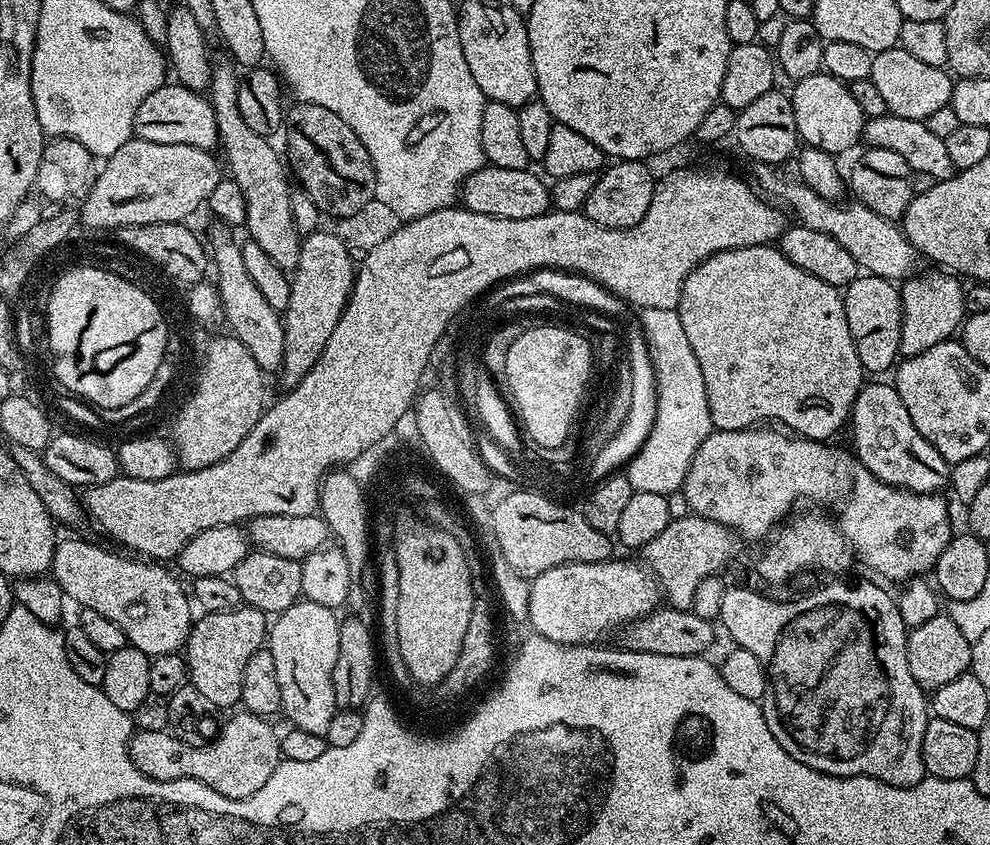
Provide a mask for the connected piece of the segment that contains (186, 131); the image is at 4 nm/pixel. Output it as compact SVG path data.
M165 82L158 90L154 90L154 94L150 94L150 98L142 102L142 106L138 106L134 132L146 142L185 144L209 150L220 144L218 123L209 97L178 82Z

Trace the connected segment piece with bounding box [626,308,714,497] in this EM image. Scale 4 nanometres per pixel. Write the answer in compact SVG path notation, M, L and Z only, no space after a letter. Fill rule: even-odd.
M642 308L638 316L639 331L648 344L649 358L656 374L657 416L645 444L626 465L626 475L633 492L671 497L672 492L679 493L683 489L690 462L694 454L698 454L698 446L702 446L702 442L706 442L708 435L714 431L706 382L677 309Z

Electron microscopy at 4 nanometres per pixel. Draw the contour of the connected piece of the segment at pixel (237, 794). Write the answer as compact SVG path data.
M243 710L232 715L236 714L223 721L219 736L207 746L182 742L168 730L146 730L137 731L129 740L128 753L134 766L151 780L197 780L226 798L250 798L266 786L270 774L280 765L280 736L265 717Z

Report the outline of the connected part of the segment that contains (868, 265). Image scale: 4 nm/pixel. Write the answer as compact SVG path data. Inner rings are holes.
M760 166L755 170L757 171L755 183L765 197L779 202L793 217L797 216L795 219L799 223L810 230L822 230L822 234L830 234L830 238L837 239L867 275L881 276L884 280L893 282L903 282L917 271L916 249L905 238L903 231L893 221L882 218L882 214L874 214L874 210L870 210L865 204L859 202L844 204L845 202L827 200L821 194L815 193L810 186L801 183L799 179L787 180L780 173L783 171L775 167Z

